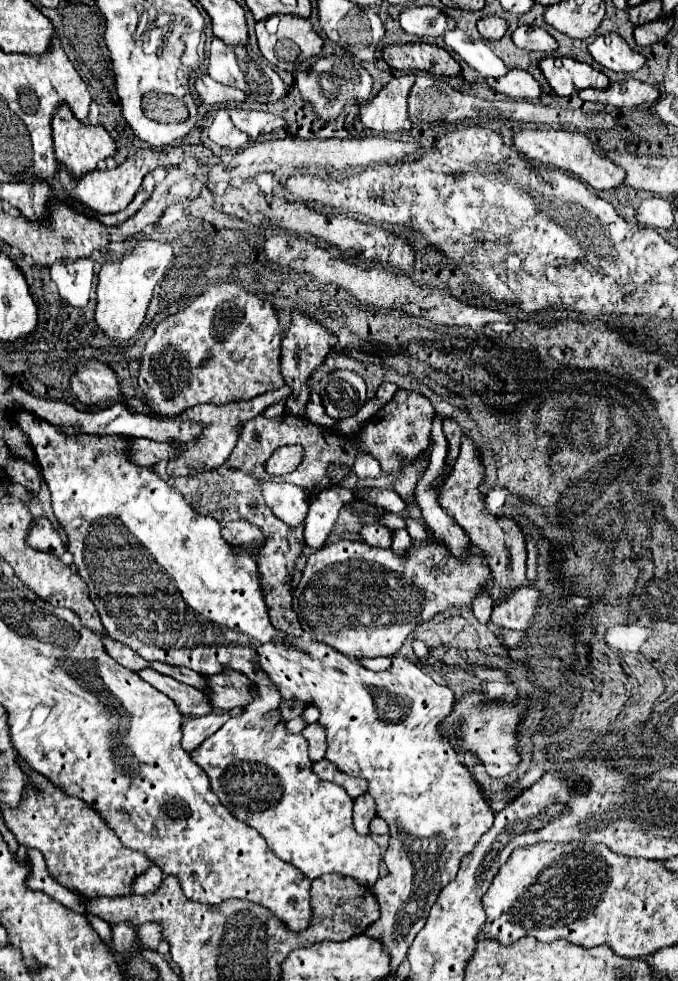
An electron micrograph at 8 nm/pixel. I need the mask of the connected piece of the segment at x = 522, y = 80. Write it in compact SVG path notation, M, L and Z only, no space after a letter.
M512 68L500 78L486 78L486 82L496 92L514 100L524 100L524 98L536 100L542 94L538 82L526 70L520 70L520 68Z

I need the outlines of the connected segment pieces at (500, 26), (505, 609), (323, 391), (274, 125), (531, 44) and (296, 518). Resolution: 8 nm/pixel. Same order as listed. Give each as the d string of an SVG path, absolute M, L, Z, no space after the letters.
M484 16L478 20L478 32L484 40L498 40L508 30L508 24L504 18L498 16Z
M522 586L506 604L494 606L492 622L510 630L528 630L536 616L536 608L540 606L542 592L530 586Z
M336 370L322 384L316 384L324 408L330 418L344 420L354 416L366 404L366 384L364 380L348 370Z
M230 108L230 118L242 132L246 132L250 138L258 138L262 134L270 134L276 130L286 128L286 120L280 116L274 116L270 112L262 110L244 110L244 108Z
M518 26L512 32L512 40L518 48L524 50L540 50L540 52L554 52L558 48L558 42L538 26Z
M260 480L262 496L278 520L284 524L295 527L304 522L308 510L308 494L290 482L272 482L272 480Z

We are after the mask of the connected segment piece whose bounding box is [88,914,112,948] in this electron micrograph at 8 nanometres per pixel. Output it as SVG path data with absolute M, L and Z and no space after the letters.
M88 914L88 922L92 924L92 928L98 932L98 936L104 940L104 944L108 944L112 948L112 928L110 924L106 924L104 920L100 918L94 918L92 914Z

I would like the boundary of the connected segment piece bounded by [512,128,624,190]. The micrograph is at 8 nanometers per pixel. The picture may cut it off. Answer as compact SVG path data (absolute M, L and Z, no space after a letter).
M526 128L512 136L514 146L524 152L528 158L534 158L546 166L556 166L564 172L574 174L576 178L590 184L594 190L610 190L620 184L624 184L624 172L614 162L610 162L604 154L594 152L594 144L588 140L588 136L580 132L568 132L568 130L538 130L538 128Z

